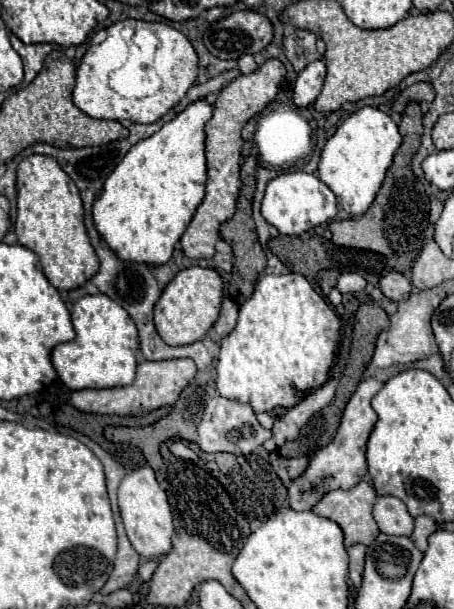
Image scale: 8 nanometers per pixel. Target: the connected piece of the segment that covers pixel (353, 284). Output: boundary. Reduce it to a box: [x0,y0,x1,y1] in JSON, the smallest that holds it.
[337,272,367,294]

